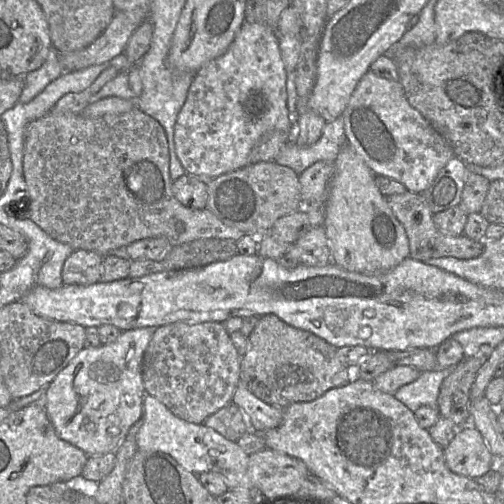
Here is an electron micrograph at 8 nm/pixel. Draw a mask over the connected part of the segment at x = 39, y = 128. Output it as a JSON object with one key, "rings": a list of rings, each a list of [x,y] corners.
{"rings":[[[137,107],[132,109],[131,111],[121,113],[121,114],[111,114],[111,115],[105,115],[102,117],[98,118],[87,118],[84,117],[81,114],[74,114],[74,113],[52,113],[49,112],[47,115],[31,121],[25,128],[25,134],[24,134],[24,155],[23,155],[23,175],[24,175],[24,180],[27,185],[27,190],[28,190],[28,206],[27,210],[25,213],[24,209],[22,210],[22,215],[24,218],[32,220],[34,223],[36,223],[45,233],[47,233],[51,238],[64,243],[71,248],[76,250],[85,250],[85,251],[90,251],[97,253],[102,256],[107,256],[109,253],[112,251],[119,249],[119,248],[125,248],[129,244],[147,239],[147,238],[157,238],[157,237],[163,237],[166,238],[173,246],[188,243],[194,240],[199,240],[199,239],[220,239],[220,240],[231,240],[231,241],[238,241],[240,238],[245,236],[246,234],[242,232],[241,230],[228,226],[224,224],[220,219],[218,219],[212,212],[210,212],[207,209],[202,209],[202,210],[196,210],[196,209],[191,209],[188,207],[185,207],[182,205],[173,195],[172,192],[172,184],[174,181],[171,180],[170,173],[169,173],[169,150],[168,150],[168,142],[167,142],[167,137],[165,134],[164,129],[162,126],[152,117],[146,115],[142,111],[140,111]]]}

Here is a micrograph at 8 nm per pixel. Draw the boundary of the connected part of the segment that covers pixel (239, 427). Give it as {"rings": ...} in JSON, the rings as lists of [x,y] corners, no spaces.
{"rings":[[[233,402],[207,417],[203,424],[235,442],[250,429],[245,414]]]}

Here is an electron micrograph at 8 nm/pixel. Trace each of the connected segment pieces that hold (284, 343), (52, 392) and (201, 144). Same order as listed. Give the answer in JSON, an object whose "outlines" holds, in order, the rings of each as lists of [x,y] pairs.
{"outlines":[[[[273,314],[259,317],[248,337],[247,352],[240,359],[239,382],[257,398],[267,404],[285,408],[296,402],[313,401],[328,390],[346,385],[353,379],[353,371],[339,359],[338,348],[324,339],[295,327],[292,327]]],[[[138,328],[120,333],[114,343],[82,349],[57,375],[44,398],[44,404],[57,435],[81,449],[88,457],[114,453],[130,428],[143,417],[145,391],[142,375],[143,357],[157,328]]],[[[244,22],[233,42],[221,56],[209,61],[196,73],[175,124],[175,151],[186,174],[212,180],[250,165],[250,153],[257,142],[272,131],[293,128],[287,106],[287,72],[279,49],[276,30],[259,23]]]]}

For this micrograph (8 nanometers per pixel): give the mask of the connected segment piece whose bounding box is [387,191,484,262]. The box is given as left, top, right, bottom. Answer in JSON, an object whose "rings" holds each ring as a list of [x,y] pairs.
{"rings":[[[406,191],[387,197],[387,202],[396,218],[403,225],[408,242],[409,257],[425,262],[432,258],[455,257],[457,259],[472,259],[483,253],[484,246],[481,241],[471,240],[465,235],[449,236],[440,232],[435,226],[429,205],[421,194]]]}

